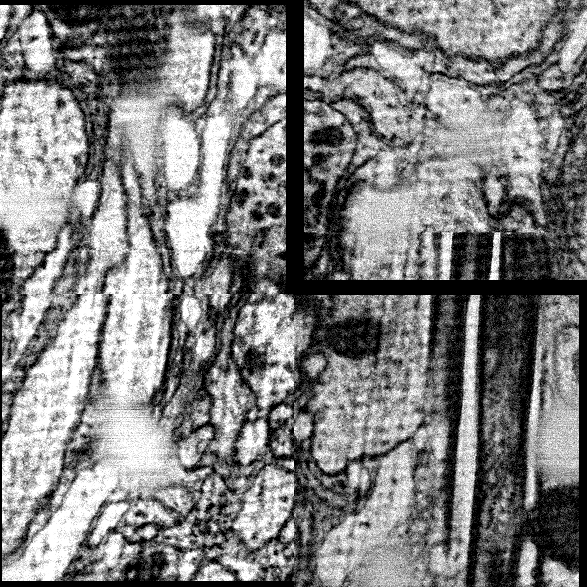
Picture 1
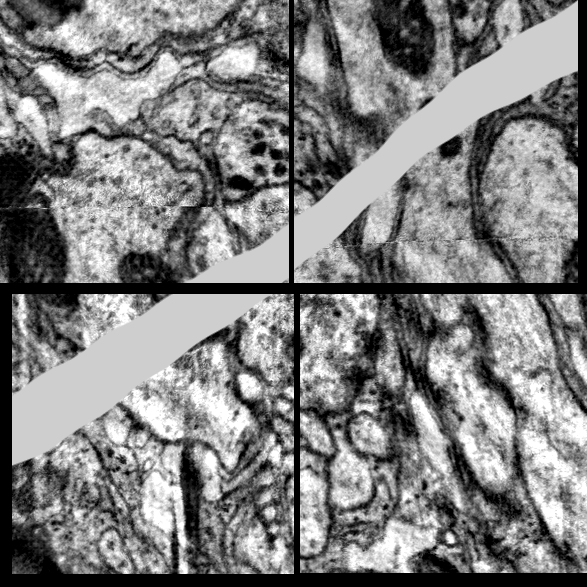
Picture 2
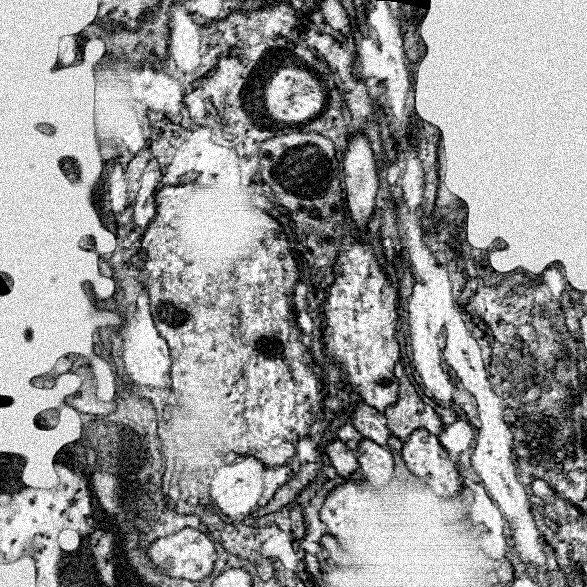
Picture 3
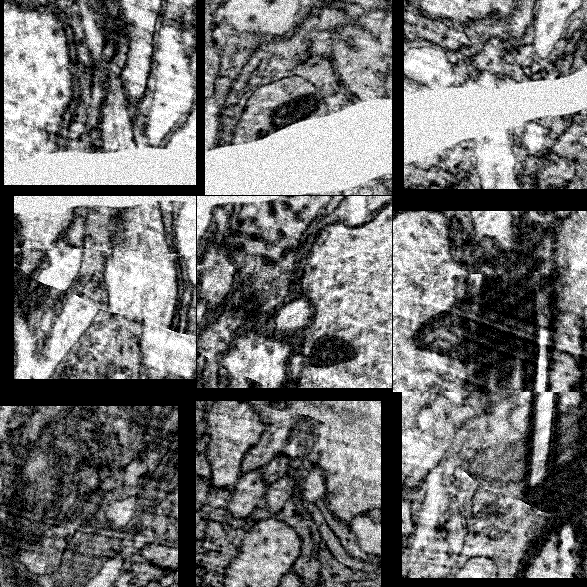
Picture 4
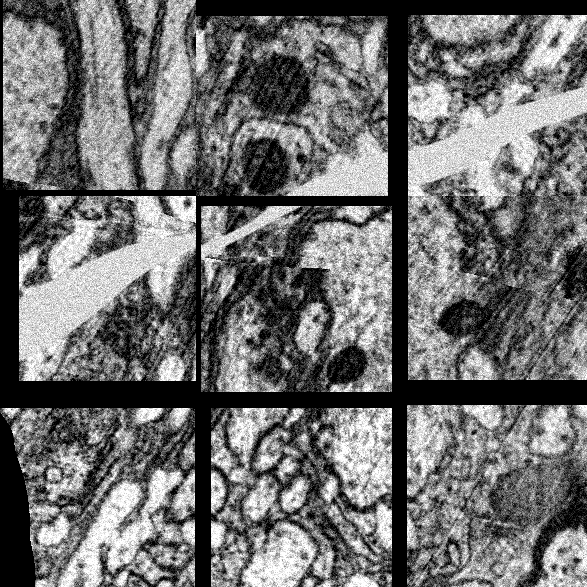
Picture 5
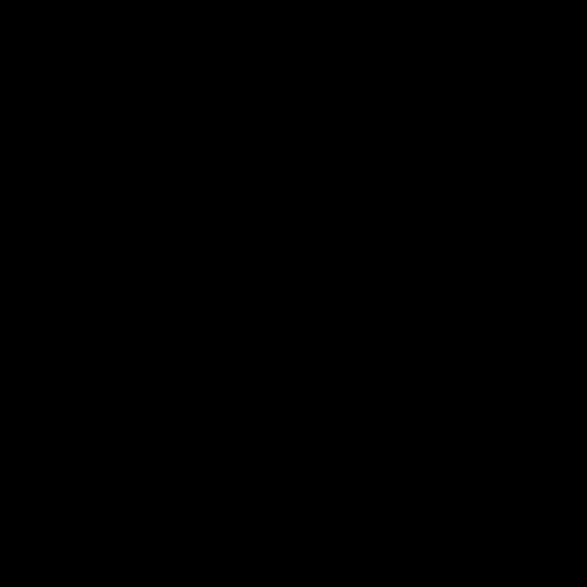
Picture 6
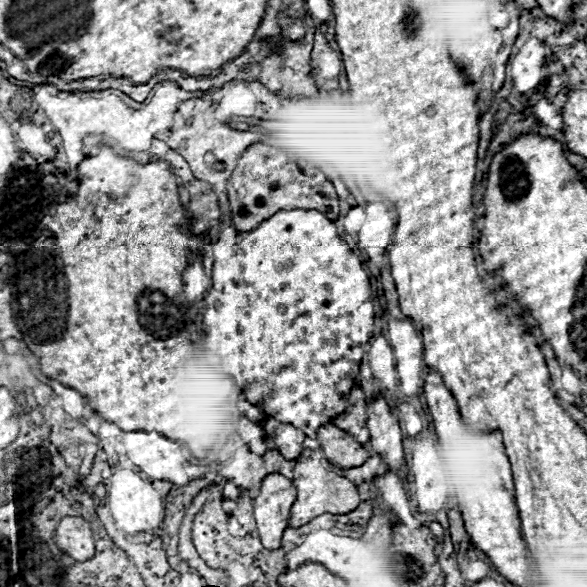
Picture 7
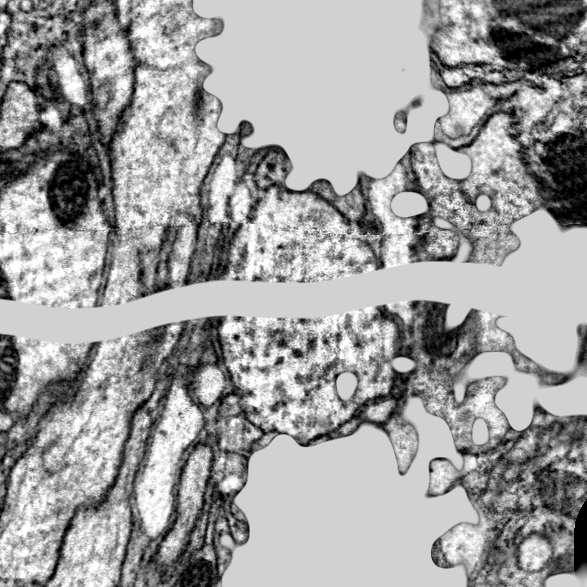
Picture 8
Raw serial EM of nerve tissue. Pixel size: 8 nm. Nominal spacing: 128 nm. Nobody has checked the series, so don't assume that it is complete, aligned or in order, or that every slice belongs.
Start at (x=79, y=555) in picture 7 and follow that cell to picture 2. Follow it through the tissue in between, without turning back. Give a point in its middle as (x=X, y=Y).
(x=109, y=546)

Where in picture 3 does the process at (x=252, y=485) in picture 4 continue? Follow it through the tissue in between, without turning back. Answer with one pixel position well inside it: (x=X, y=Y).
(x=376, y=463)

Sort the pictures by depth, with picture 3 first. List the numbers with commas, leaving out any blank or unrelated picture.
3, 5, 4, 1, 2, 7, 8

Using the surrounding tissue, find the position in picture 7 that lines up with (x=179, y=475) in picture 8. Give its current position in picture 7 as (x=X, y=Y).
(x=407, y=467)

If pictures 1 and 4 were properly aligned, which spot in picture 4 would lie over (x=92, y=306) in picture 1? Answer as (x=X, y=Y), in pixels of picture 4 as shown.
(x=126, y=333)

